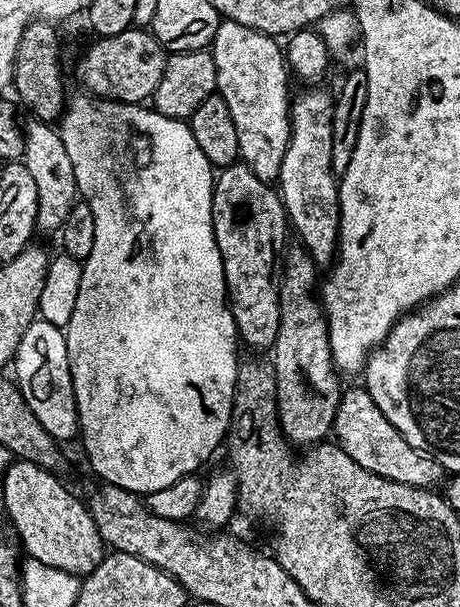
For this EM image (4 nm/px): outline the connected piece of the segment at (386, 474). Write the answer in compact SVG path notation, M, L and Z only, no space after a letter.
M347 386L343 390L342 399L338 402L336 409L332 435L338 446L344 449L344 453L348 453L348 457L352 457L352 461L356 461L356 465L360 465L388 481L407 483L413 487L427 489L437 488L439 486L437 483L443 482L443 467L431 455L408 445L408 441L404 441L404 437L394 428L392 421L388 421L388 417L384 417L384 413L380 413L376 401L372 401L365 386Z

